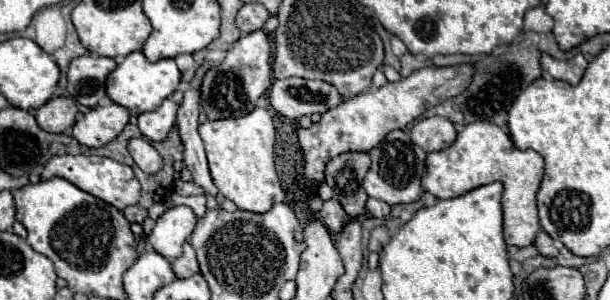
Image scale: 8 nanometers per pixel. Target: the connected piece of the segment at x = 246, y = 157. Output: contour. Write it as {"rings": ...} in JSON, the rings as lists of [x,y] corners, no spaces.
{"rings":[[[255,108],[243,118],[227,120],[207,120],[199,126],[201,140],[207,150],[209,170],[219,188],[219,192],[237,204],[239,210],[265,214],[275,202],[283,202],[285,194],[275,170],[275,126],[267,110]]]}

